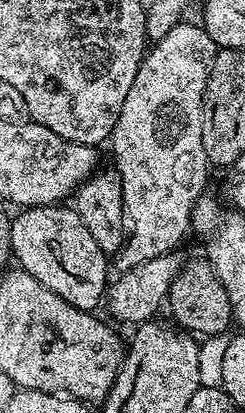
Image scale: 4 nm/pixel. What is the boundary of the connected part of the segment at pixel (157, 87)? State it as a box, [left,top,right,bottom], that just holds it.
[112,24,216,271]

